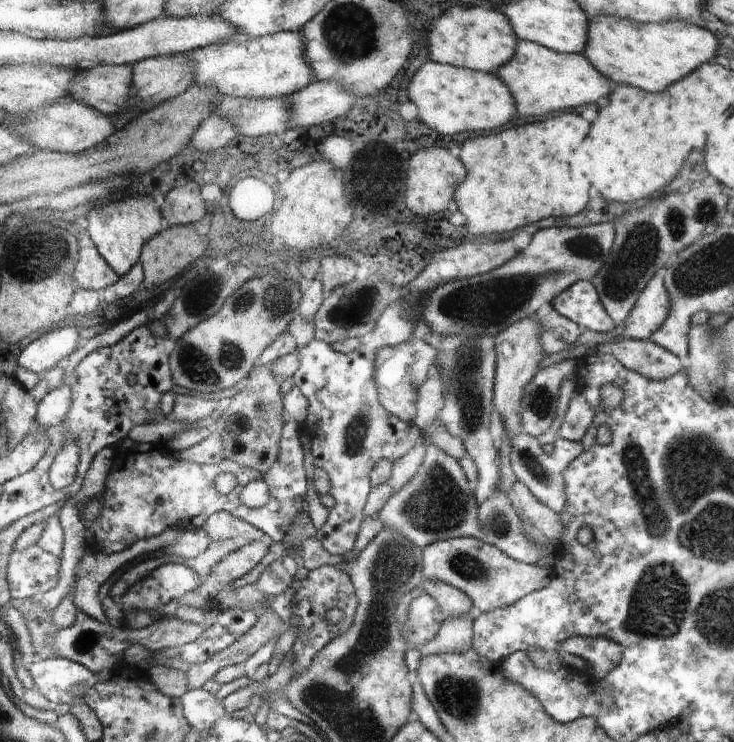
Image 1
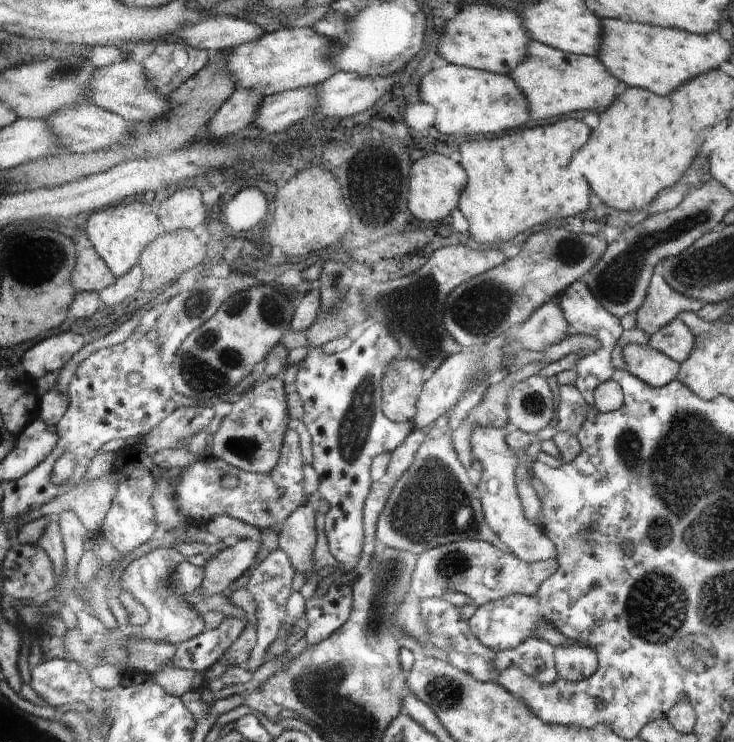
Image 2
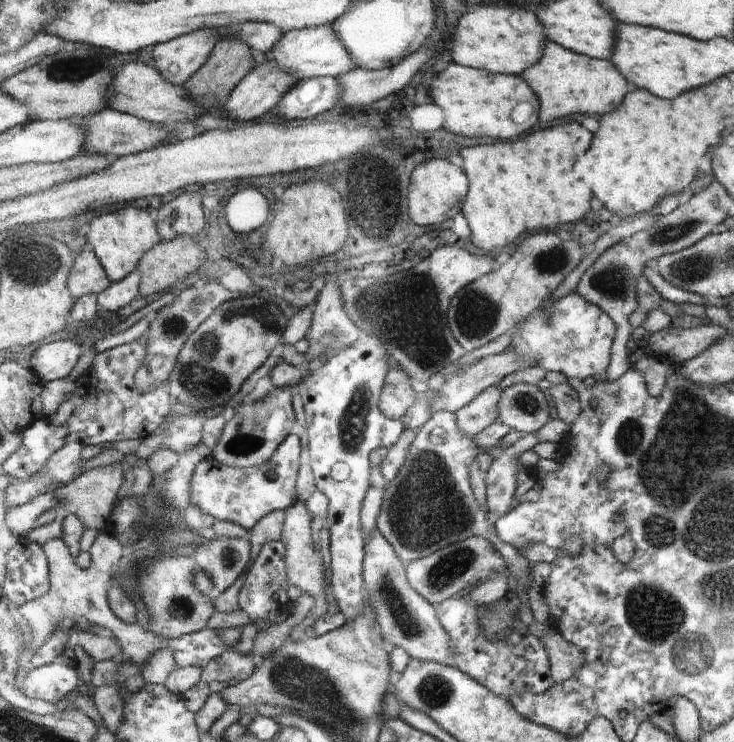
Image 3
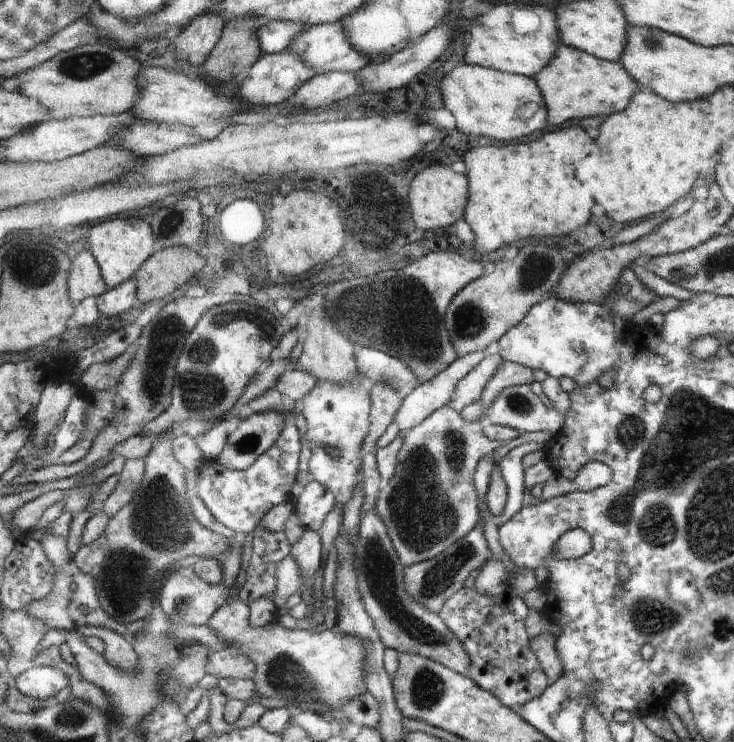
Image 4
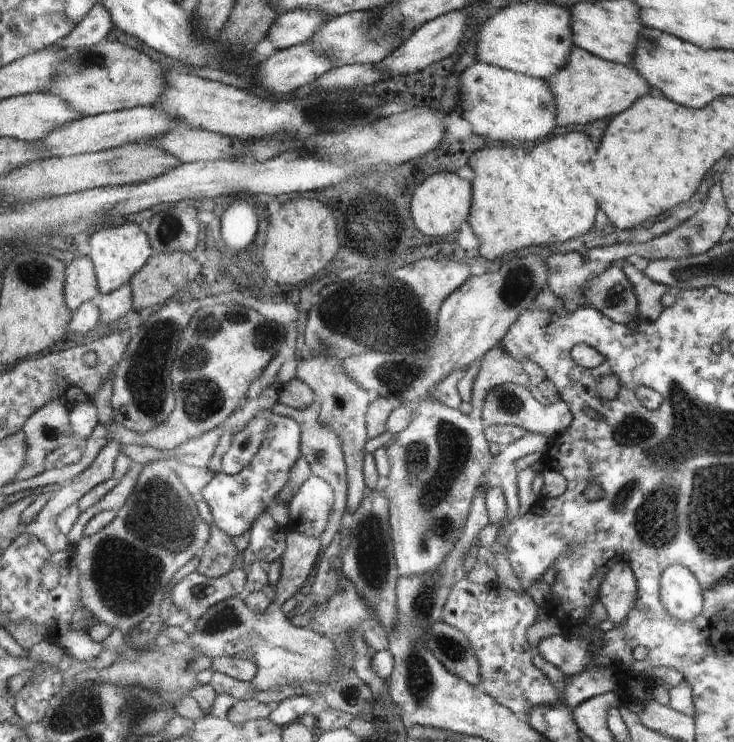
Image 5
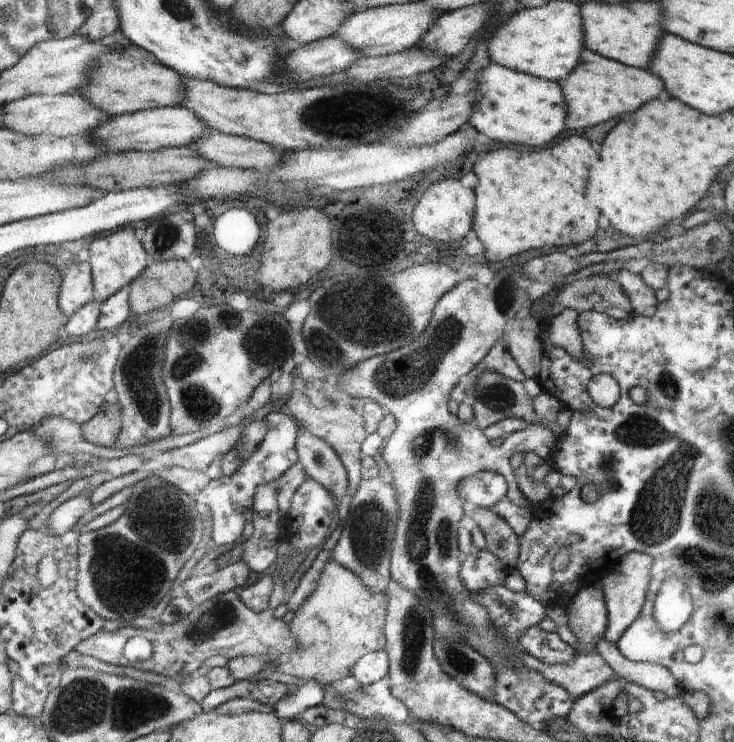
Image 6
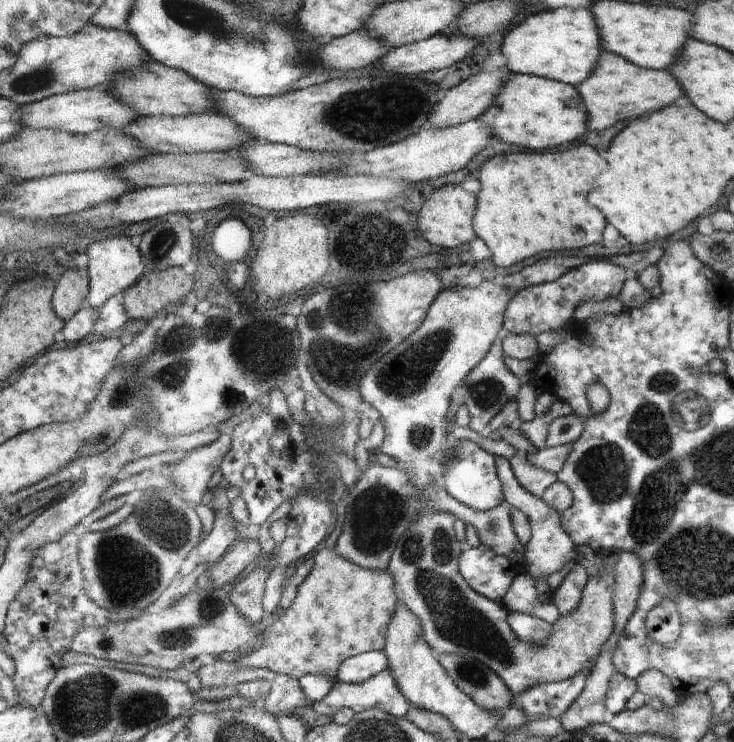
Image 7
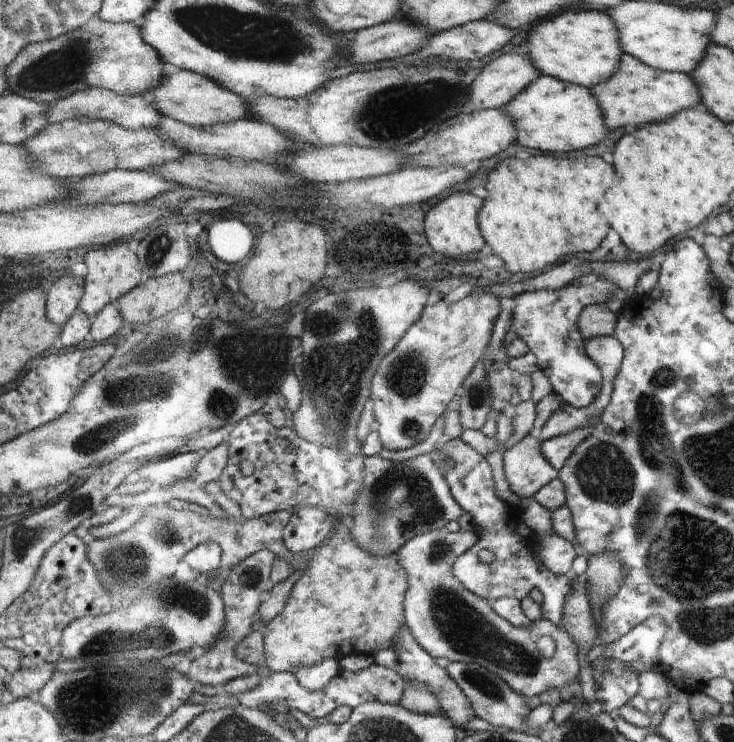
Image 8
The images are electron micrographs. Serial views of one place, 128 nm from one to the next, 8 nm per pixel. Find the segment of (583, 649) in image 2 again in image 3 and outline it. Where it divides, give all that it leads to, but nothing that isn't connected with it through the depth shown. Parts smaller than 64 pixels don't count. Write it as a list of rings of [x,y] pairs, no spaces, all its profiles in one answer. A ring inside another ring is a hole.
[[[550,631],[539,640],[546,650],[554,683],[570,680],[584,666],[586,654],[570,644],[558,631]]]

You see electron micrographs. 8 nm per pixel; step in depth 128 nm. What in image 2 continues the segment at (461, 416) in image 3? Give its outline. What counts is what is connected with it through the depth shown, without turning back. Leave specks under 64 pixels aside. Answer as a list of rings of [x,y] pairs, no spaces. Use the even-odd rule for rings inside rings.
[[[546,362],[540,364],[525,364],[519,369],[510,372],[502,382],[490,386],[486,400],[482,402],[476,410],[469,415],[469,421],[465,422],[458,430],[453,430],[452,446],[456,452],[458,460],[466,469],[472,467],[473,454],[470,446],[470,432],[474,426],[495,426],[496,428],[506,428],[509,423],[506,412],[506,399],[509,390],[518,381],[542,372]]]

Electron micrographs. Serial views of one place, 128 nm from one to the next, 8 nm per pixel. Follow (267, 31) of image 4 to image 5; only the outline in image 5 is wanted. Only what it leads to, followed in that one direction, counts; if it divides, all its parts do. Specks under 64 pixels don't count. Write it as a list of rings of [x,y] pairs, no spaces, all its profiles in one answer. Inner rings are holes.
[[[289,10],[279,13],[267,37],[276,50],[299,45],[310,41],[326,20],[318,10]]]

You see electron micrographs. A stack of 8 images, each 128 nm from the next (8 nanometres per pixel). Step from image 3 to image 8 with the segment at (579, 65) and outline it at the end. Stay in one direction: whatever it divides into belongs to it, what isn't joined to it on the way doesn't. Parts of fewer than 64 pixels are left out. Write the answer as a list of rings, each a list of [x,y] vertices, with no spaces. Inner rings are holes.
[[[626,53],[621,54],[620,68],[617,72],[608,81],[601,82],[591,90],[601,103],[601,111],[610,131],[620,126],[626,128],[664,122],[668,118],[676,117],[681,110],[701,102],[701,94],[698,94],[697,85],[690,75],[646,66],[634,55]]]

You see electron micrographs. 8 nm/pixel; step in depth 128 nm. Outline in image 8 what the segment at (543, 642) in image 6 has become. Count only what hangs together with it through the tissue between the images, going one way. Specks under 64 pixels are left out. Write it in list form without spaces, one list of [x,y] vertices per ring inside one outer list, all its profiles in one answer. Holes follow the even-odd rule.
[[[454,438],[443,442],[439,447],[440,454],[448,460],[448,468],[440,469],[442,476],[449,483],[449,489],[453,497],[472,516],[472,524],[475,532],[479,535],[479,541],[473,544],[464,554],[461,554],[454,562],[454,578],[462,582],[462,586],[478,598],[485,599],[498,614],[505,618],[515,627],[522,628],[530,626],[530,620],[523,612],[519,600],[528,596],[531,590],[539,590],[543,596],[542,619],[560,625],[564,616],[565,602],[573,590],[571,578],[556,576],[550,572],[534,556],[534,545],[525,538],[520,538],[516,532],[516,526],[521,516],[515,512],[514,518],[511,507],[505,507],[504,503],[497,496],[497,489],[494,484],[492,468],[486,462],[484,455],[479,454],[464,442],[462,438]],[[486,548],[494,554],[492,563],[482,563],[478,558],[478,552]]]

